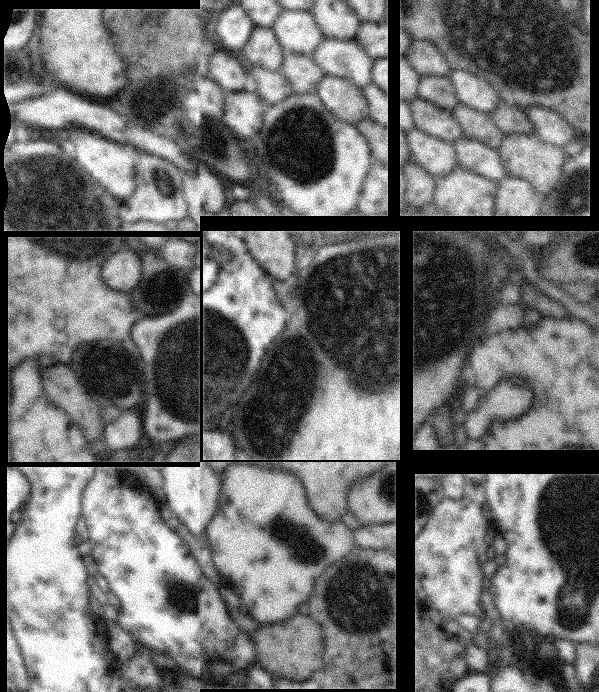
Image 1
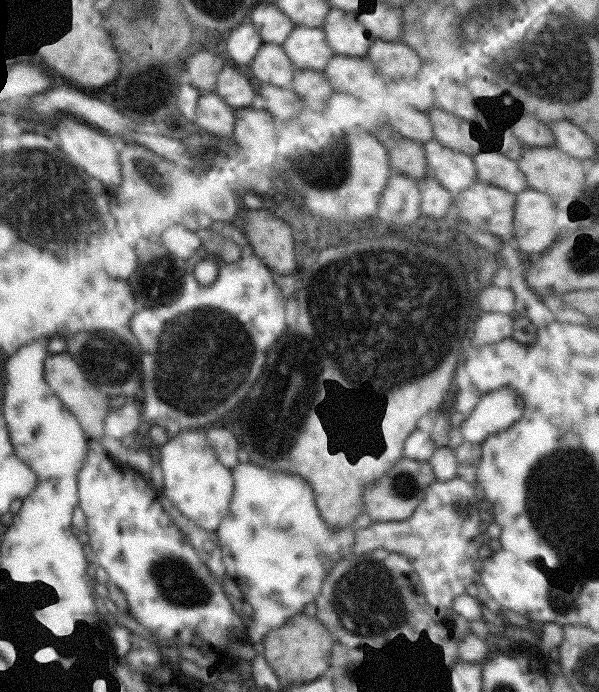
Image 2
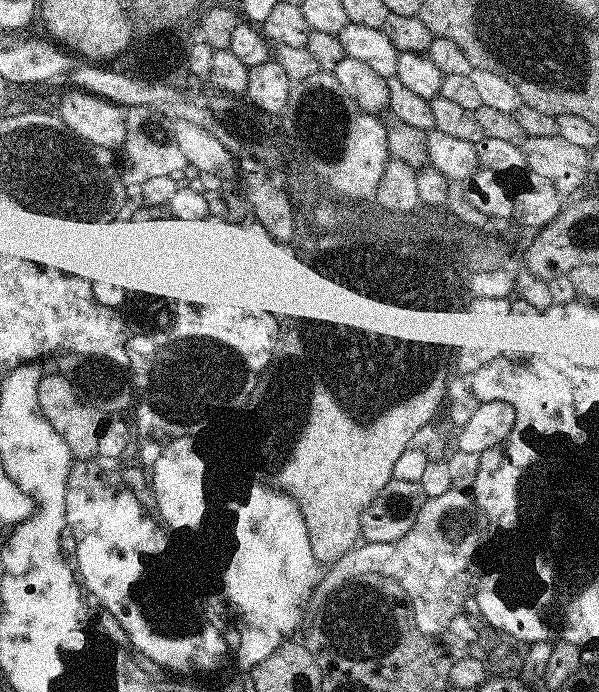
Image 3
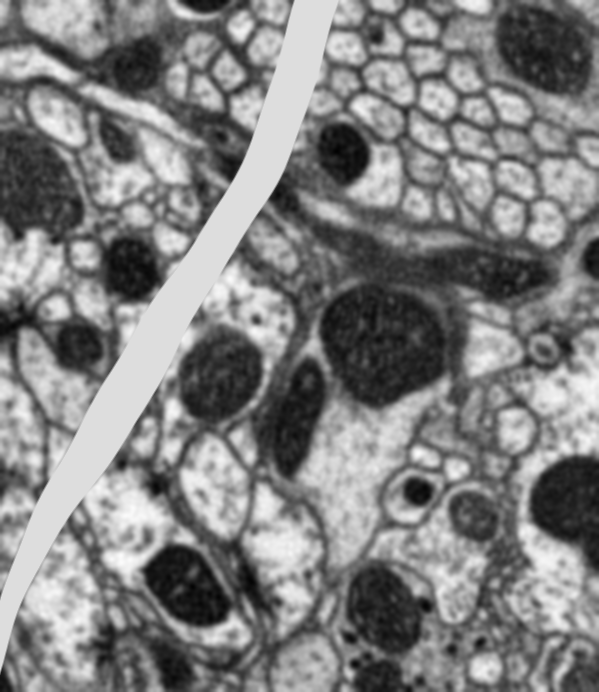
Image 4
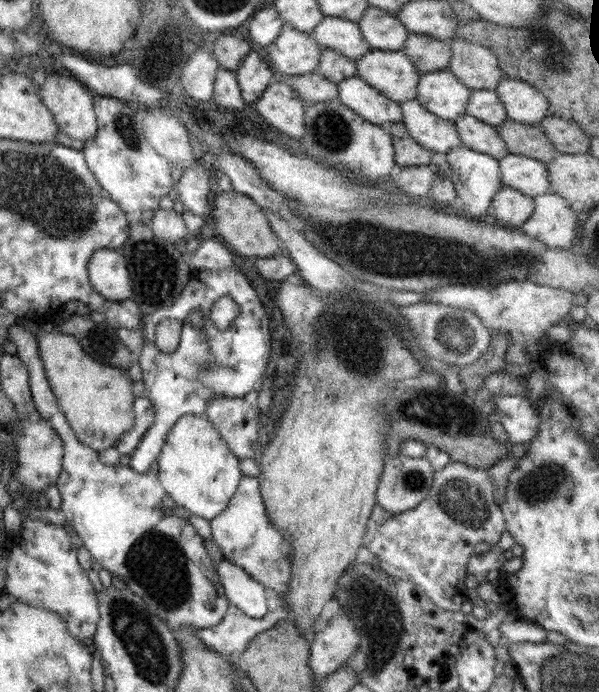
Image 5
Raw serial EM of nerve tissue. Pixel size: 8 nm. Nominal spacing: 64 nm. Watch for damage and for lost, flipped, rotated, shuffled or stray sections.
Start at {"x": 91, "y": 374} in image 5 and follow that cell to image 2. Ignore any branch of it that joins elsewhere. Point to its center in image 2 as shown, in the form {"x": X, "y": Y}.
{"x": 62, "y": 374}

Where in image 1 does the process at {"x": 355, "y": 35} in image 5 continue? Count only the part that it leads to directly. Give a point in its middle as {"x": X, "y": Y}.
{"x": 296, "y": 32}

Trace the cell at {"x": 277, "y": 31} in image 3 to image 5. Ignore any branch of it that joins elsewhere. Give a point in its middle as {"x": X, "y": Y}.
{"x": 294, "y": 53}

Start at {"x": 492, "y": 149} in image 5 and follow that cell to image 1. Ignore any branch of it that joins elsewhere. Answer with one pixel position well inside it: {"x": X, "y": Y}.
{"x": 435, "y": 122}

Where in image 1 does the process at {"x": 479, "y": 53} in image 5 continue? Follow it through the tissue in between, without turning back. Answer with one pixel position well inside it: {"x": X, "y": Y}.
{"x": 422, "y": 57}

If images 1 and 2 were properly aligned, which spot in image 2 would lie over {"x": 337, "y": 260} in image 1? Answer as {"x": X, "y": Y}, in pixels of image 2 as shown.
{"x": 340, "y": 257}

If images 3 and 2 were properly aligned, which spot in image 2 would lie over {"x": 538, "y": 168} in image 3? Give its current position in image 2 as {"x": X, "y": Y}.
{"x": 540, "y": 184}

